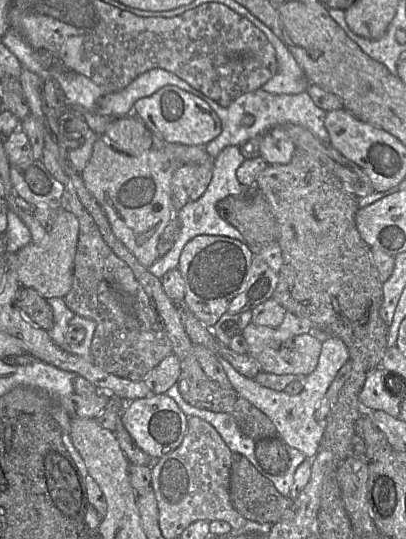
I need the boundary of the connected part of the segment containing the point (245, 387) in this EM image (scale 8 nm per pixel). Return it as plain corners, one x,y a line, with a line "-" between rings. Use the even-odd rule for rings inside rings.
329,336
322,342
317,366
304,378
303,389
296,395
262,386
254,378
241,375
225,359
218,357
218,360
232,388
269,417
277,429
278,437
289,446
301,451
308,459
312,459
321,448
321,439
324,434
324,424
315,419
315,411
337,372
349,360
346,344
335,336

